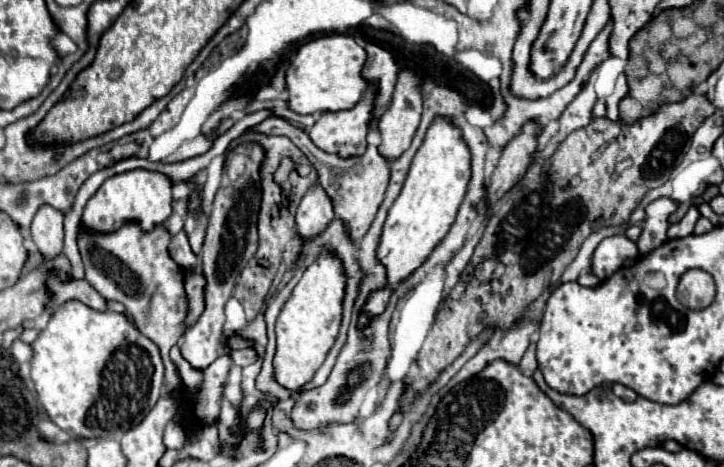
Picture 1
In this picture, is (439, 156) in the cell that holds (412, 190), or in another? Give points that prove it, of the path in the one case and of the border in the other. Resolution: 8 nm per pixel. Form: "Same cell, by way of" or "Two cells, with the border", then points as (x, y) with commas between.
Same cell, by way of (428, 176)

